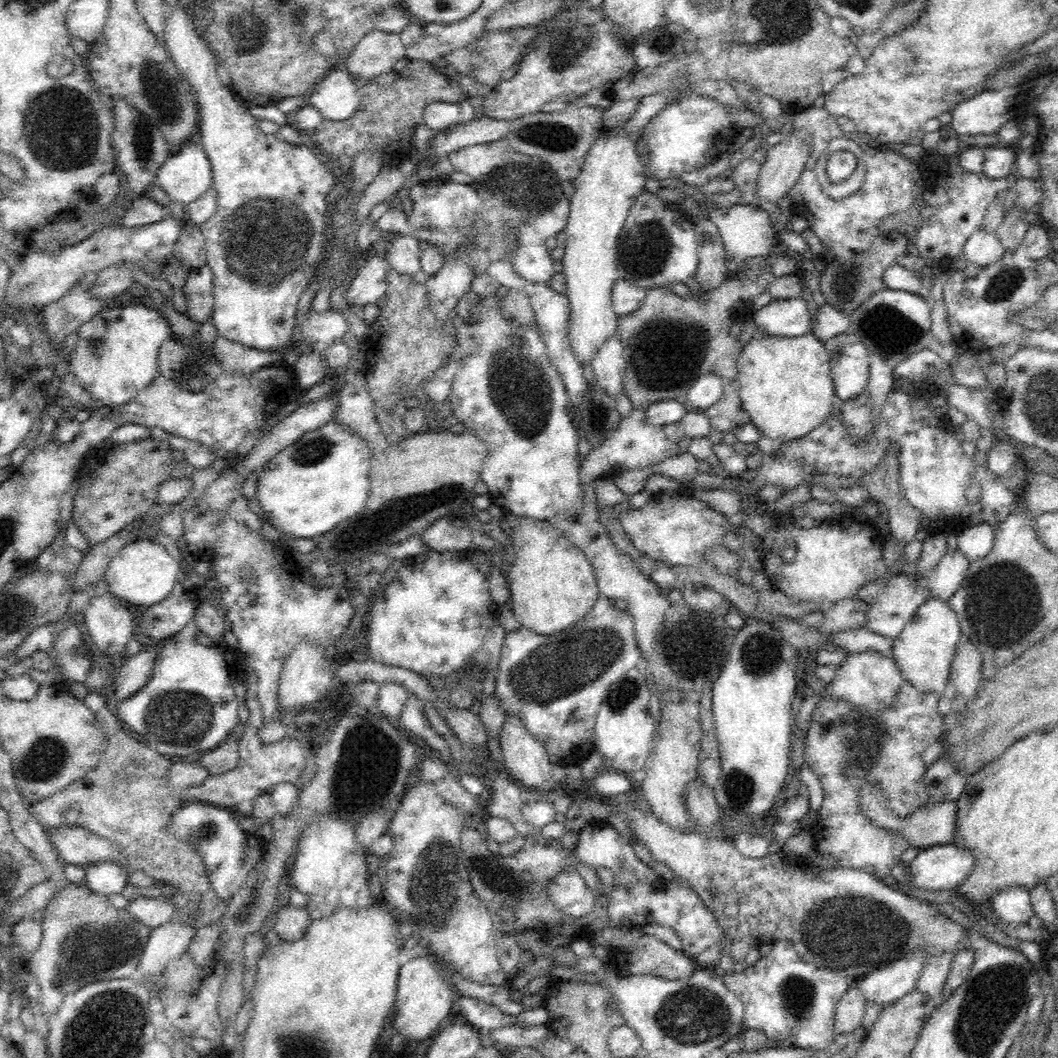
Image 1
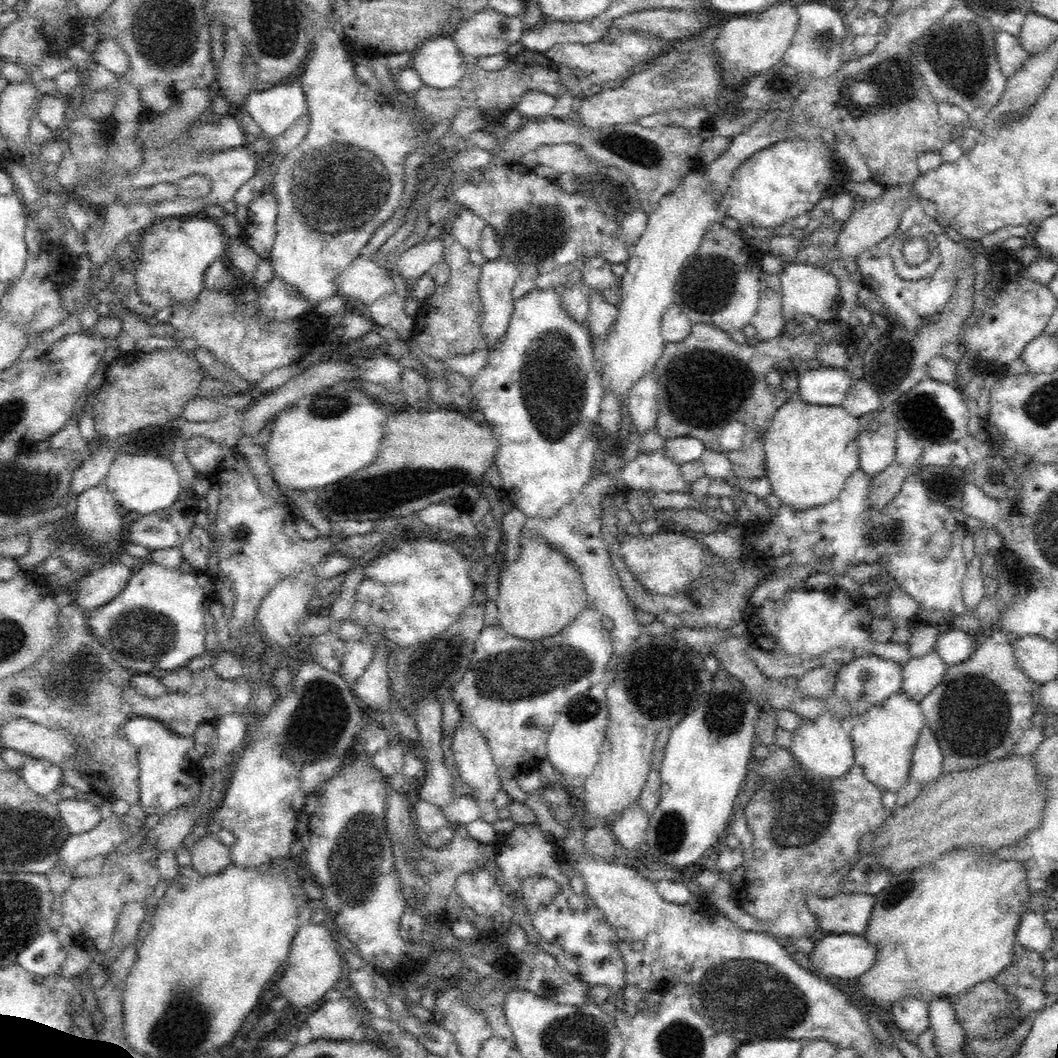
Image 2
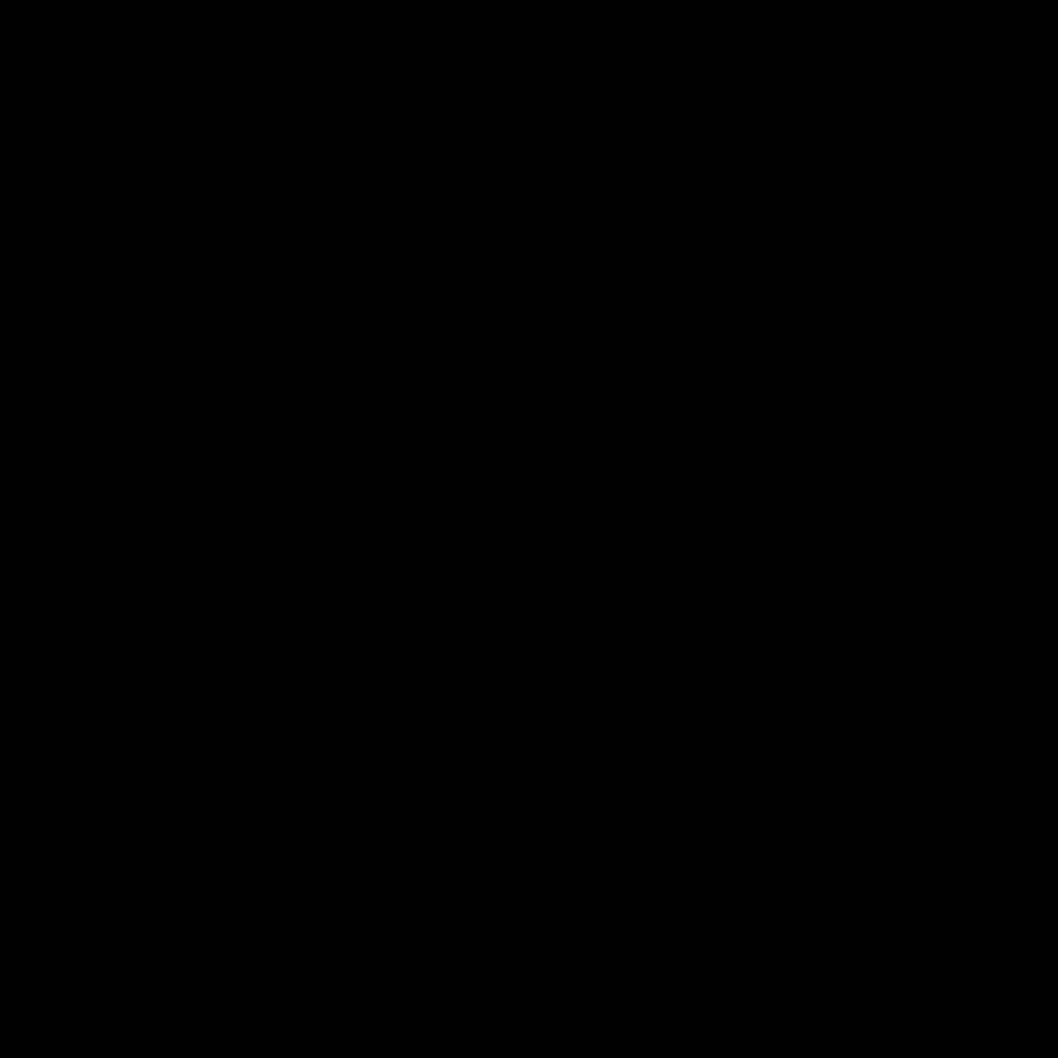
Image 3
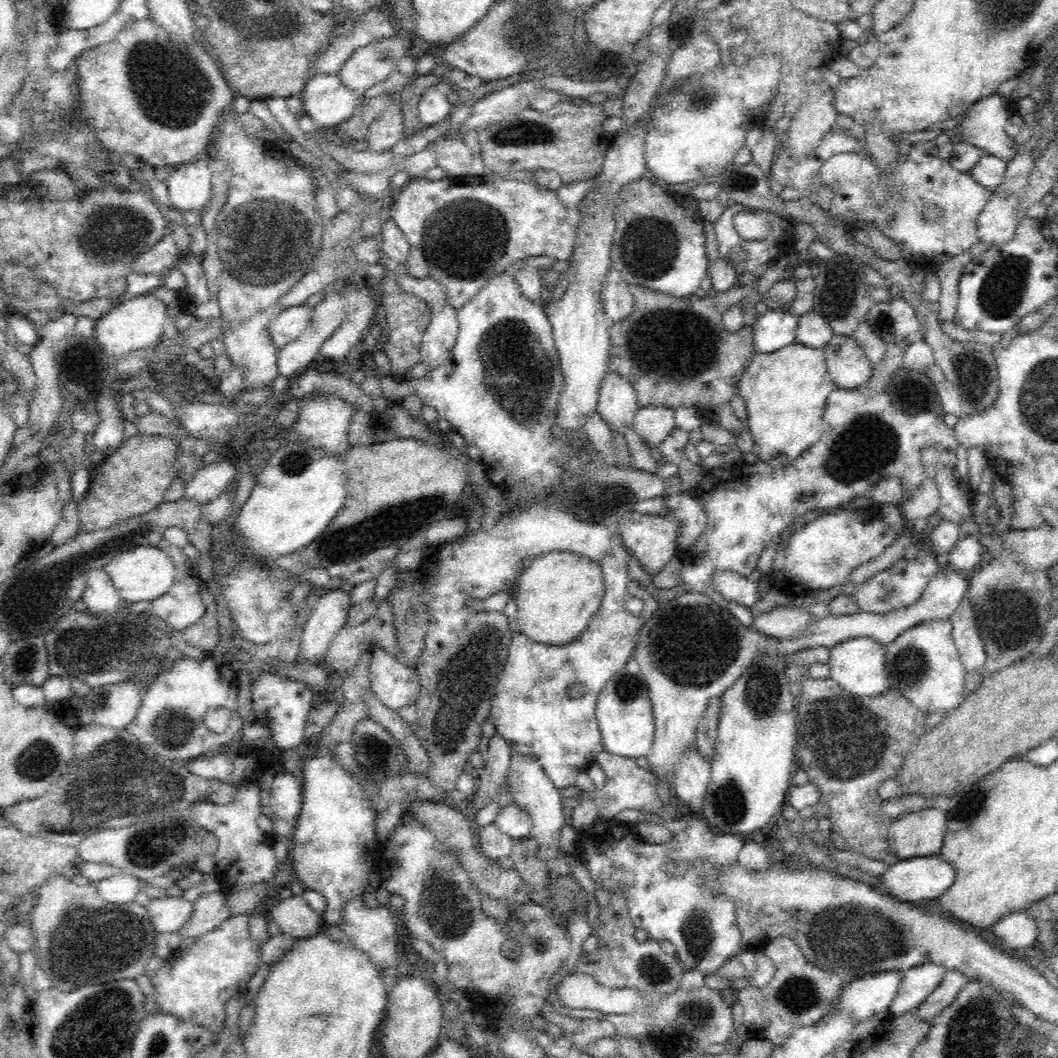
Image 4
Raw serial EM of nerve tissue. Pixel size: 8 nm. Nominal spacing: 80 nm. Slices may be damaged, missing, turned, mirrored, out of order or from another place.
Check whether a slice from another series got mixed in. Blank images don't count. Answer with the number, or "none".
none

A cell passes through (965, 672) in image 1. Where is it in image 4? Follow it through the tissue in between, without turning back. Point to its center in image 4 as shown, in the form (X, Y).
(965, 631)

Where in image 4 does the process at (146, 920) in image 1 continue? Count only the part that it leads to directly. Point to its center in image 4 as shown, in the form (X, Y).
(170, 913)

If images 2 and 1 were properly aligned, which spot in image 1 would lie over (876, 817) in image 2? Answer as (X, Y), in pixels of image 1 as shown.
(933, 729)

